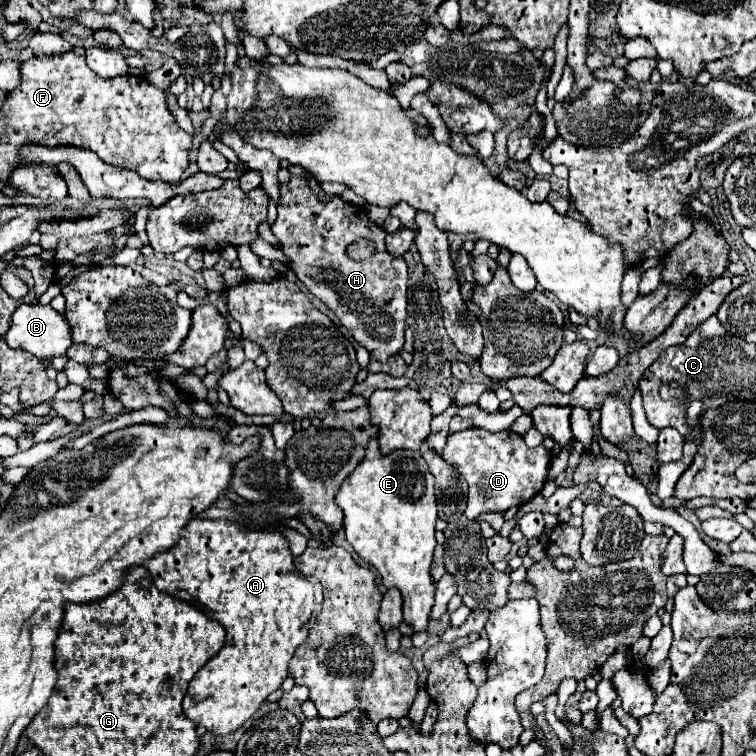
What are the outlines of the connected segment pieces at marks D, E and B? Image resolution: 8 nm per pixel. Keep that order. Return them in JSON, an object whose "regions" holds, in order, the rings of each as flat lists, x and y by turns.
{"regions":[[[467,428,453,432,443,450,443,460,455,468,459,478,469,484,465,516,475,520,485,512,505,512,529,502,545,484,551,464,551,450,543,444,527,448,515,432,487,432,485,428]],[[377,438,369,440,365,458,357,468,347,476,347,480,341,484,341,490,335,496,337,506,343,510,343,530,347,536,347,542,355,548,355,552,375,566,375,570,381,574,383,584,387,588,399,588,403,596,403,620,415,630,425,632,429,622,429,612,433,606,435,596,435,584,431,580,431,560,435,550,435,522,437,522,437,504,435,504,435,478,429,472,427,462,419,452,391,452,381,454]],[[19,304,11,316,9,332,5,334,5,342,9,348,19,348,31,352,37,358,61,356,71,346,71,328,63,314,55,312,51,306,41,304]]]}

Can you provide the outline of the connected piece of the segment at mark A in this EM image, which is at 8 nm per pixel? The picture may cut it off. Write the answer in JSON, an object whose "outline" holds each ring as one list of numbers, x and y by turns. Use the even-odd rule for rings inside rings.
{"outline":[[193,518,185,526,175,548,149,558,143,566,151,572,153,582,161,592,197,608,201,604,201,608,205,608,205,612,225,628,225,646,195,674,183,700,183,712,191,722,207,728,209,732,221,736,235,732,289,676,287,664,295,648,307,640,311,622,321,610,323,590,319,580,295,572,285,536,269,530,241,530,235,522,205,518]]}

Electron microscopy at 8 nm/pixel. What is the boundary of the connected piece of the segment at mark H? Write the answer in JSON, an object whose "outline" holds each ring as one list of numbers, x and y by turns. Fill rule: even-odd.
{"outline":[[291,176,285,184,281,184,281,200,277,210,279,214,277,220,271,224,271,232,279,240,279,248,283,250,289,268,295,272,295,276,307,286,313,296,317,296,337,314,339,322,349,330,353,340,357,340,369,350,371,360,387,362,387,358,399,354,403,348,403,330,407,316,407,264,403,258,391,258,391,254,385,250,385,230,369,220,367,210,363,206,343,202,339,196,333,196,331,200,321,200,301,176],[357,240,373,242,377,248,375,258,347,258,347,248]]}

